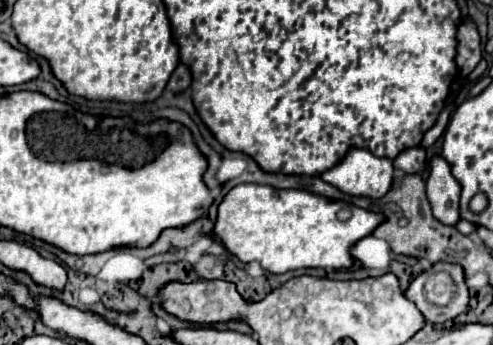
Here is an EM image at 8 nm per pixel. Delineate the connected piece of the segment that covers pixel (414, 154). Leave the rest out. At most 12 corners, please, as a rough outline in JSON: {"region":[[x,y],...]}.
{"region":[[422,147],[402,151],[394,167],[404,173],[424,173],[426,153]]}

